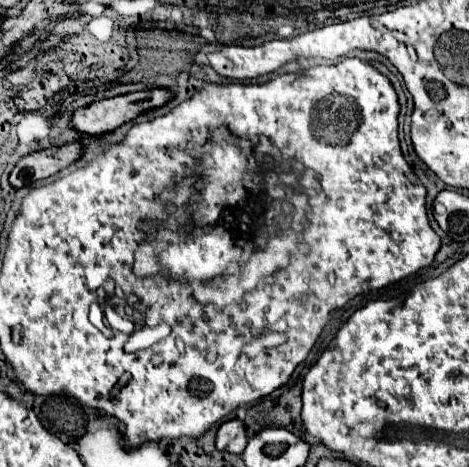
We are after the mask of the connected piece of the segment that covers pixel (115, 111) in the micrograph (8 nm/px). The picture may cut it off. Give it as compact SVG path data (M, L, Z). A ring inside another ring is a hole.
M151 89L93 101L91 105L73 111L69 127L81 135L105 135L119 125L135 119L139 113L159 107L169 99L171 93L167 89Z

